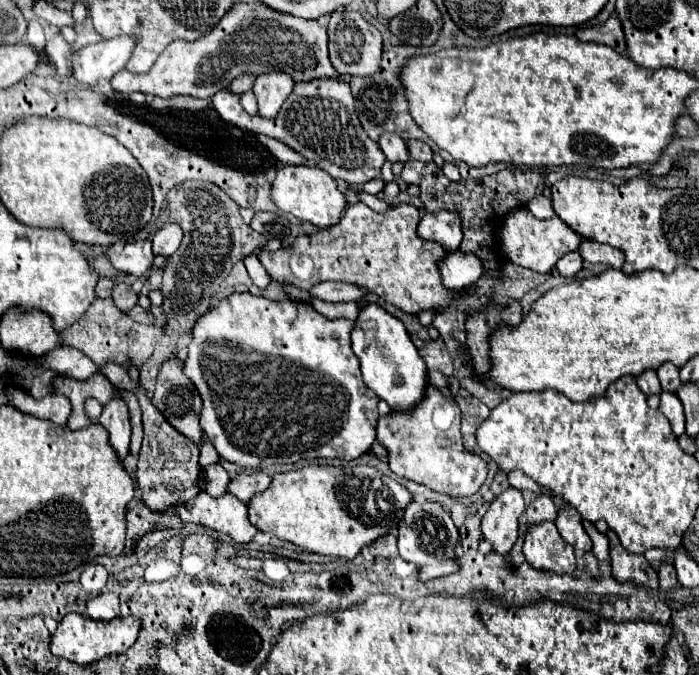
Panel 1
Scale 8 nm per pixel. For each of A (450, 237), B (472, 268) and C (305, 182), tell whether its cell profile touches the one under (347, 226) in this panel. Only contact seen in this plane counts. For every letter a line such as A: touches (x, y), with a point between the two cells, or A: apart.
A: touches (428, 240)
B: touches (441, 278)
C: touches (336, 223)

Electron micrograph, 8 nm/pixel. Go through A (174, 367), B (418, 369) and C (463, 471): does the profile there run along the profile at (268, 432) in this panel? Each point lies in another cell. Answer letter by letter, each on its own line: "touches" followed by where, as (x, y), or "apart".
A: touches (199, 397)
B: touches (359, 365)
C: touches (375, 428)

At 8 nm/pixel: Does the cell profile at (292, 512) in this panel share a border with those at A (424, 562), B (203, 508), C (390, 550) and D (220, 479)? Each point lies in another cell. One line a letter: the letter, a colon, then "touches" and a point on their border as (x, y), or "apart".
A: touches (402, 515)
B: touches (250, 519)
C: touches (378, 538)
D: apart

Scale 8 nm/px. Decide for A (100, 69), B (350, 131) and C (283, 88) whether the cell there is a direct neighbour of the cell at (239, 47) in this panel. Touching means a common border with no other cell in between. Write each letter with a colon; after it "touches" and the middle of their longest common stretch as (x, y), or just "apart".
A: touches (116, 73)
B: touches (317, 78)
C: touches (278, 71)

